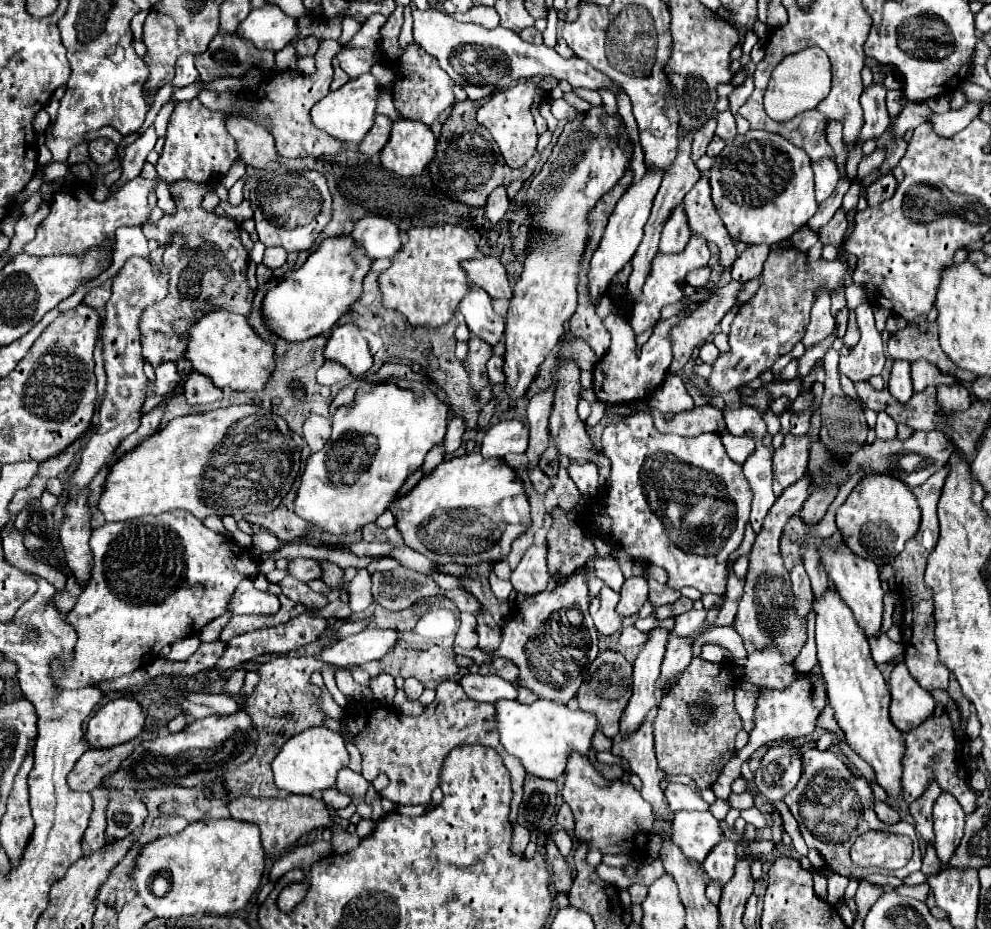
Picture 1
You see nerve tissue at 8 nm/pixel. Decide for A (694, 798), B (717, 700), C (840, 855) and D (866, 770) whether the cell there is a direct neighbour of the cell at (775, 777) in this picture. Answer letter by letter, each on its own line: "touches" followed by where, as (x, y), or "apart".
A: apart
B: apart
C: touches (798, 779)
D: apart

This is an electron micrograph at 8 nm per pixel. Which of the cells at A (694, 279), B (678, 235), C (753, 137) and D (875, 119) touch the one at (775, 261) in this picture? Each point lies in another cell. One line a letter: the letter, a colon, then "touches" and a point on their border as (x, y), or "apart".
A: apart
B: apart
C: touches (779, 244)
D: apart

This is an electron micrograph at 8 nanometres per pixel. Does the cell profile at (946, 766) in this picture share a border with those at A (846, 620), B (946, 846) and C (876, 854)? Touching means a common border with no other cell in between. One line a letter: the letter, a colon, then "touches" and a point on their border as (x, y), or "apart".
A: touches (901, 764)
B: touches (956, 800)
C: apart

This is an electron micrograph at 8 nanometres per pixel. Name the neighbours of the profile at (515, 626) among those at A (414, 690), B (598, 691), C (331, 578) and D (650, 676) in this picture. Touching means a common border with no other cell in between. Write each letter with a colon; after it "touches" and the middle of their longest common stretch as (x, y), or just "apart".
A: apart
B: touches (585, 674)
C: apart
D: apart

